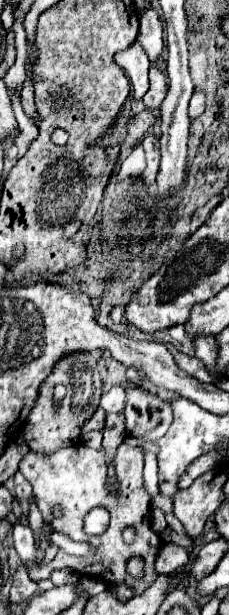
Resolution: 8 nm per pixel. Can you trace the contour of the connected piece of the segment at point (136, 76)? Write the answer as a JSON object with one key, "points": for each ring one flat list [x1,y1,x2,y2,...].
{"points":[[134,42,128,52,120,52,116,56,116,64,122,64,130,82,132,82,132,94,134,100,142,100,142,96,148,92,148,68,150,68,150,60,146,56,146,52,142,50,140,42]]}

